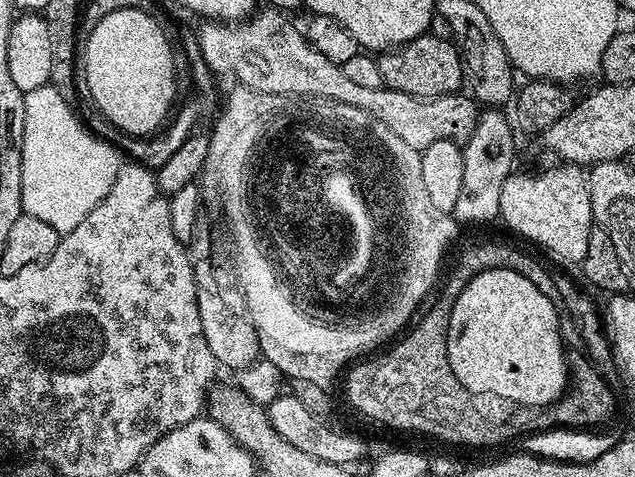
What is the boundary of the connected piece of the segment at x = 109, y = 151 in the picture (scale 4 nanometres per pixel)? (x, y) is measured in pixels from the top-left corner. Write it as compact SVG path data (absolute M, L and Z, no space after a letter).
M53 85L35 87L23 99L25 126L21 140L21 207L27 215L43 219L59 234L70 233L111 191L115 175L123 164L122 154L113 145L96 137L73 114L74 106Z

